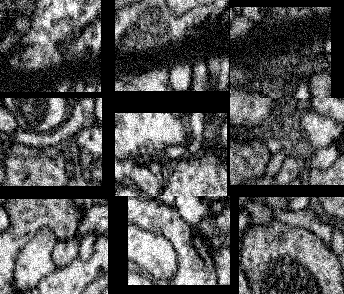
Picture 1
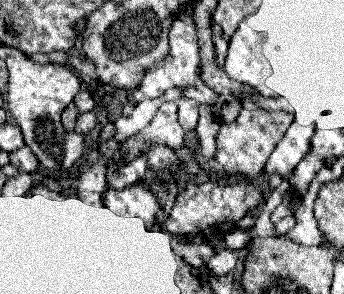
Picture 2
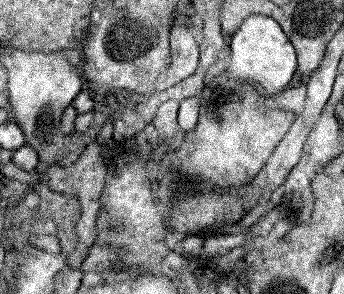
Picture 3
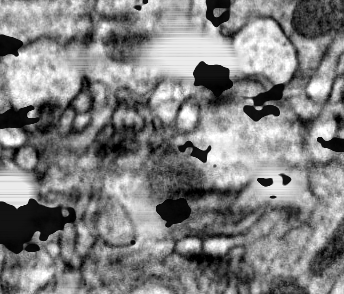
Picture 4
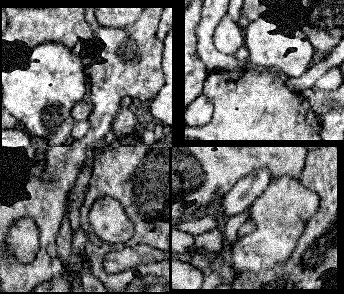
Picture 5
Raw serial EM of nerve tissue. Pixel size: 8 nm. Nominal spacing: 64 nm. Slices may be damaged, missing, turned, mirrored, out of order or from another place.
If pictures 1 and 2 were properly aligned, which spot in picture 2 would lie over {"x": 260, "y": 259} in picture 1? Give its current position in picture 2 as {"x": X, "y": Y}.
{"x": 256, "y": 275}

